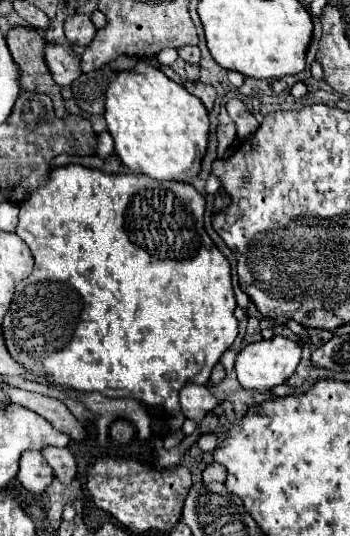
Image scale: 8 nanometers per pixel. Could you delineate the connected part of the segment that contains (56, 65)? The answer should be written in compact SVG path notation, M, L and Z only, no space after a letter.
M48 44L46 64L54 76L54 82L62 88L70 88L80 76L80 56L70 46Z

